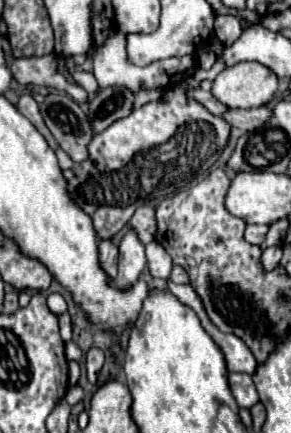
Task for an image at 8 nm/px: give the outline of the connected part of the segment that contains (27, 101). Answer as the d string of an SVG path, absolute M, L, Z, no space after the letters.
M22 94L22 96L18 96L18 106L16 106L16 108L18 108L18 112L20 112L22 116L26 116L26 118L36 126L36 130L46 138L46 142L48 142L50 148L58 148L56 140L52 138L50 130L46 128L44 120L42 120L42 116L40 116L40 112L38 112L38 104L36 104L36 100L34 100L30 94Z

